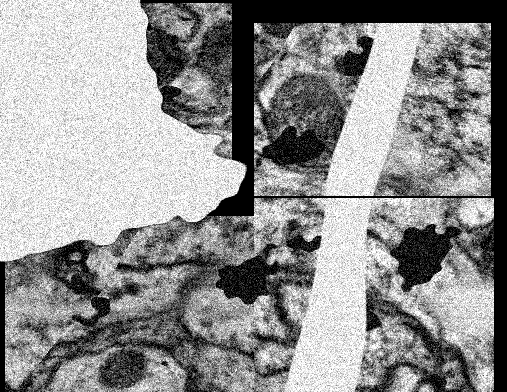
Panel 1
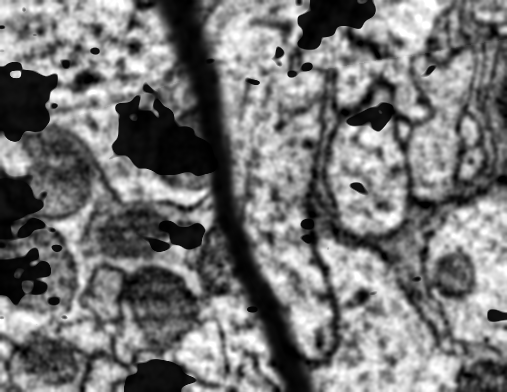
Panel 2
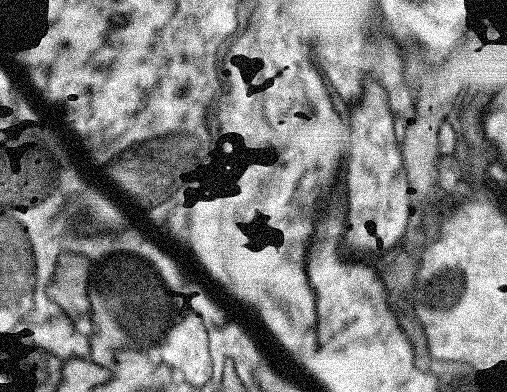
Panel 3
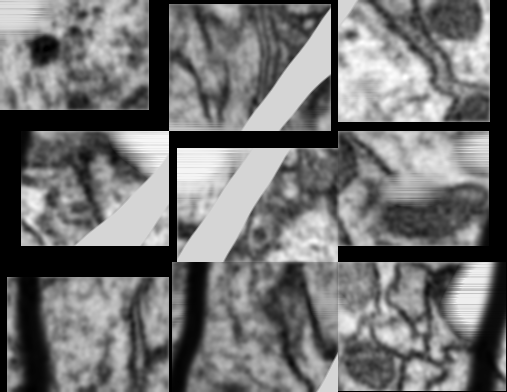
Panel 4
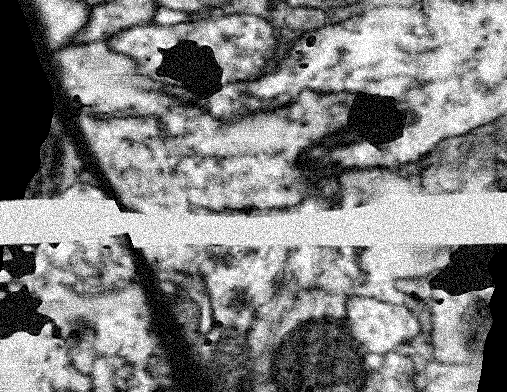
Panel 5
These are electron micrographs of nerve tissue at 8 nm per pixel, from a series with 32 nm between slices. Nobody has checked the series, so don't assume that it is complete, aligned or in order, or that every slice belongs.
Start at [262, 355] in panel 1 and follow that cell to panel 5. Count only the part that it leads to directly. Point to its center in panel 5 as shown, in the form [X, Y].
[84, 73]

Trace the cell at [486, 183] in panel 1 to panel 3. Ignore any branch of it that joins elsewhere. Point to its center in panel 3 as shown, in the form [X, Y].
[87, 45]

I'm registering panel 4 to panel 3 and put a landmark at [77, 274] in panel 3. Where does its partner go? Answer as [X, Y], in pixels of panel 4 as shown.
[417, 285]

